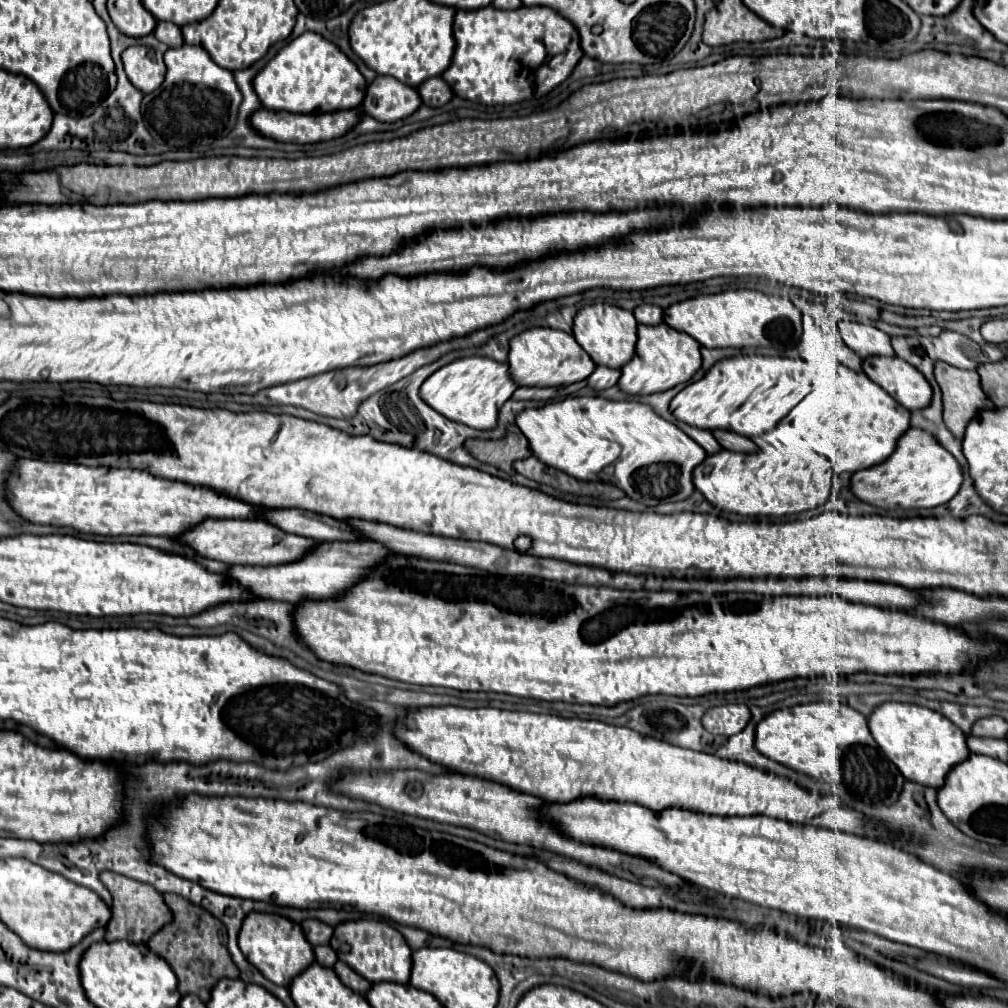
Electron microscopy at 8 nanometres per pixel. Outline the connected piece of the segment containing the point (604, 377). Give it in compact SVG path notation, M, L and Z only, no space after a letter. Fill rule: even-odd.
M598 366L588 378L588 386L592 386L594 390L606 390L606 388L616 386L618 378L620 378L620 370L614 370L608 366Z

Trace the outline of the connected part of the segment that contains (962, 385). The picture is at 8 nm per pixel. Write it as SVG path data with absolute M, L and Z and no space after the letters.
M936 362L934 376L944 398L944 424L962 440L968 422L980 410L994 408L994 404L980 388L976 370L960 370L946 362Z

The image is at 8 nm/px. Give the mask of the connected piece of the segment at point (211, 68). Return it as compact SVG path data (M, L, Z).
M190 44L168 48L164 62L168 68L164 84L142 100L144 124L152 138L170 148L206 148L216 138L226 136L236 124L242 102L234 74L214 64L204 48Z

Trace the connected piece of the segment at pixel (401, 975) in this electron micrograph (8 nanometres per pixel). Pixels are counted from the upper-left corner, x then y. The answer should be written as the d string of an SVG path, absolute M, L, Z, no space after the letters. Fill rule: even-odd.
M362 918L362 920L350 920L350 922L342 922L334 928L334 936L330 946L338 952L338 958L342 962L346 962L352 970L356 970L360 976L364 976L368 982L398 982L398 984L406 984L410 980L410 968L412 968L412 950L406 944L404 936L390 926L388 922L382 920L370 920L370 918ZM348 944L350 950L342 952L340 946Z

